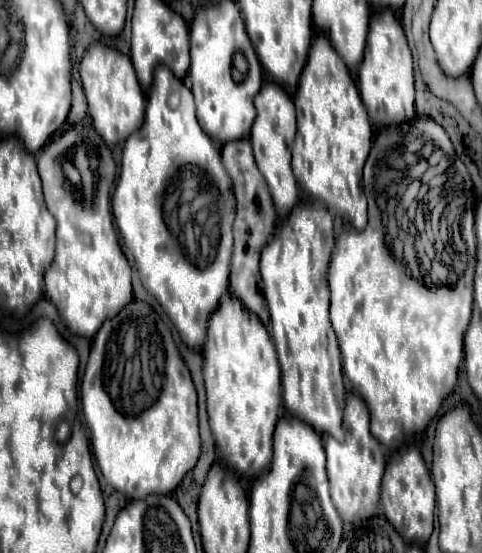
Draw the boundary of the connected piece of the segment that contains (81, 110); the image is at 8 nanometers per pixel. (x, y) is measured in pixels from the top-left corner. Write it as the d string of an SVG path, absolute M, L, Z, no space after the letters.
M72 71L72 93L74 93L74 97L72 97L72 109L70 109L70 115L68 115L68 123L78 125L78 123L82 123L82 119L86 115L86 105L84 105L82 85L80 85L76 71Z

